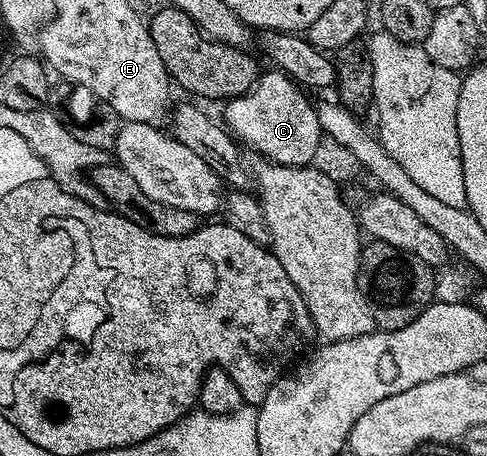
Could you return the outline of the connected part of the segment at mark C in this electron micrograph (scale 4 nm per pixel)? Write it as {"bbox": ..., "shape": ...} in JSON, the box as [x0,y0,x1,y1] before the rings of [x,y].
{"bbox":[223,70,323,168],"shape":[[[269,70],[254,84],[250,92],[235,96],[224,105],[223,123],[234,140],[246,149],[262,152],[266,161],[288,168],[303,168],[314,163],[317,147],[323,141],[317,108],[308,100],[306,89],[280,70]]]}

